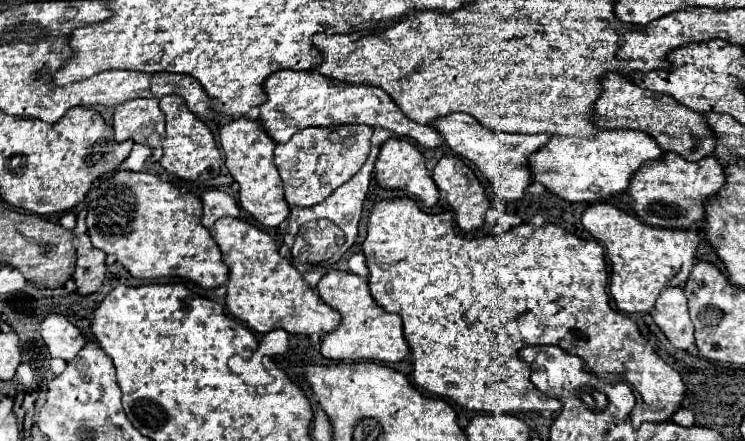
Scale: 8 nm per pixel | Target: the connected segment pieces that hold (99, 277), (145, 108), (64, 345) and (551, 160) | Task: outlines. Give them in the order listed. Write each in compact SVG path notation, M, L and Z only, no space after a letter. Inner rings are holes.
M82 234L76 238L76 270L74 270L74 282L78 286L80 296L88 296L100 290L104 278L106 278L106 256L104 252L96 250L88 238L88 234Z
M134 98L114 110L114 138L116 142L134 140L146 144L152 150L152 158L158 162L162 156L164 116L154 98Z
M48 314L42 322L42 338L52 358L70 362L86 346L82 332L60 314Z
M598 130L594 138L580 138L580 136L552 136L548 144L544 144L538 152L530 156L530 174L534 182L540 182L550 192L558 194L568 202L596 202L608 196L620 194L628 188L630 178L640 168L640 164L648 160L660 160L664 152L658 148L656 142L648 134L640 134L636 130Z

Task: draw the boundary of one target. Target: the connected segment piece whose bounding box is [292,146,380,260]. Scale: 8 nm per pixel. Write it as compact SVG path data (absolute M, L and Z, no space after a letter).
M372 146L372 152L370 152L366 164L362 166L362 170L360 170L352 180L348 180L348 184L342 184L340 188L336 188L336 190L332 192L332 196L328 196L324 202L314 204L314 206L310 206L310 208L298 208L298 206L292 208L292 220L294 220L298 226L302 226L302 224L306 224L306 222L310 222L310 220L326 218L326 220L334 222L338 228L342 228L342 232L344 232L344 236L346 236L346 242L344 242L344 246L338 250L336 260L342 258L342 256L346 254L346 250L356 242L356 236L358 236L358 222L360 222L360 214L362 214L362 204L364 204L364 198L366 198L366 194L368 194L370 174L372 174L372 170L374 170L374 162L376 162L378 150L380 150L380 146Z

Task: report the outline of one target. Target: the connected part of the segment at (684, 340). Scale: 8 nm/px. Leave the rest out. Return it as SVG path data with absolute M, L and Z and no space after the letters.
M664 288L656 300L652 318L664 332L670 344L678 350L688 350L694 344L694 326L688 316L686 296L682 288Z

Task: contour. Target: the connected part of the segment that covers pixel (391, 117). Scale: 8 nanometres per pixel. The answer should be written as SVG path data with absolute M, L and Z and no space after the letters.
M278 70L270 74L264 82L264 92L268 100L260 106L258 122L264 132L274 138L274 142L288 142L298 130L310 126L344 126L344 124L366 124L372 128L386 128L398 136L408 136L416 140L424 148L438 148L442 144L440 134L432 126L424 126L408 120L402 110L392 102L384 90L374 86L350 86L346 82L330 80L318 72L294 72L294 70Z

